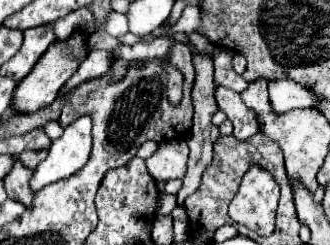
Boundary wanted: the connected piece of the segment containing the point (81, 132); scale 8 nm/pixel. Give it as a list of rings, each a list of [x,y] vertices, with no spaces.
[[[81,116],[71,126],[65,128],[61,138],[53,140],[49,156],[43,162],[39,162],[29,180],[31,190],[37,192],[47,184],[71,178],[85,166],[89,154],[91,154],[91,118]]]

